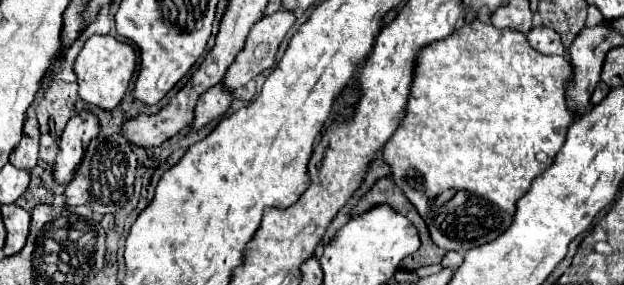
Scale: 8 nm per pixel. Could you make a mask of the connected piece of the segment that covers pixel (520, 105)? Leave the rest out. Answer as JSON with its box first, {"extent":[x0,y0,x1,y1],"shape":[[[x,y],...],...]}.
{"extent":[380,19,574,255],"shape":[[[466,19],[464,25],[456,29],[450,37],[420,49],[420,53],[416,55],[416,67],[414,67],[404,119],[400,121],[396,133],[388,139],[388,143],[382,147],[380,153],[384,163],[392,171],[394,183],[402,189],[406,199],[416,207],[418,215],[426,221],[430,237],[438,247],[446,251],[458,251],[464,255],[468,249],[484,245],[508,229],[508,225],[512,223],[512,215],[516,211],[516,201],[528,193],[532,179],[538,177],[540,171],[546,171],[552,165],[552,159],[556,157],[556,153],[564,143],[568,127],[574,123],[574,115],[566,107],[566,91],[564,91],[564,83],[570,79],[570,75],[572,75],[572,65],[566,57],[544,55],[540,51],[534,51],[524,33],[514,29],[496,29],[492,23],[482,23],[478,19]]]}

